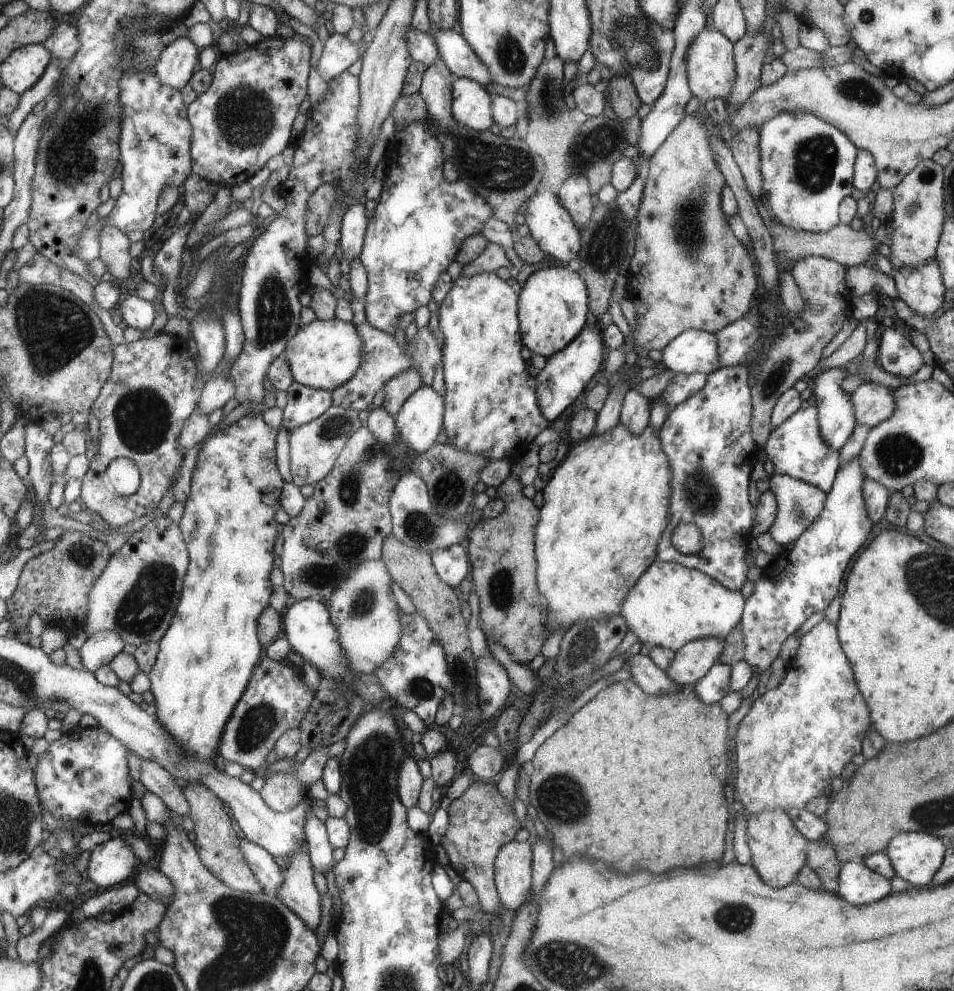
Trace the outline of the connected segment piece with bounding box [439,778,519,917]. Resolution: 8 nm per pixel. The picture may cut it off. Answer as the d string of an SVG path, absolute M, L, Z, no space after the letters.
M474 778L461 795L451 799L446 813L447 828L439 846L445 850L450 867L474 888L483 912L490 917L495 916L502 906L495 884L496 854L505 844L514 840L513 836L519 830L512 804L497 792L495 781Z

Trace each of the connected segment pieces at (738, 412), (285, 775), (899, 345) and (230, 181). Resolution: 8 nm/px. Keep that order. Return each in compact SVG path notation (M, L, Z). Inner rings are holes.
M737 365L723 366L708 374L707 381L701 390L675 405L662 423L658 435L660 436L661 450L667 456L669 472L671 472L671 496L667 508L667 524L663 528L657 543L656 560L675 562L681 566L691 567L721 583L721 586L739 592L745 580L745 552L747 552L747 536L751 530L753 508L747 500L747 484L749 472L753 464L758 461L758 448L751 440L749 422L752 422L751 401L749 388L747 388L747 368ZM679 524L695 524L701 532L701 550L695 554L681 554L671 546L671 534Z
M275 772L264 778L258 793L271 810L283 813L299 804L303 790L307 790L305 784L301 784L293 772Z
M885 327L879 336L877 365L893 376L908 378L924 364L921 354L895 327Z
M261 38L243 51L218 54L211 82L205 92L189 103L188 118L192 126L191 172L211 184L233 187L245 182L271 156L279 154L289 140L291 122L305 98L305 80L309 72L311 50L301 38Z

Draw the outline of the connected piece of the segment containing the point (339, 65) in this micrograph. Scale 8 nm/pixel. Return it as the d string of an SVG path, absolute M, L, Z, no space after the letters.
M335 32L329 35L315 64L315 70L327 81L361 58L357 42L350 41L345 35Z

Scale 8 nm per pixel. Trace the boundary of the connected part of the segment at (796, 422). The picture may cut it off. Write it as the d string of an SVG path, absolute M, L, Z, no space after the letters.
M812 400L807 408L796 410L777 428L772 428L768 440L763 445L763 451L766 460L773 465L773 475L785 474L785 476L816 486L825 493L832 488L832 482L840 468L839 452L828 446L820 434L817 408Z

